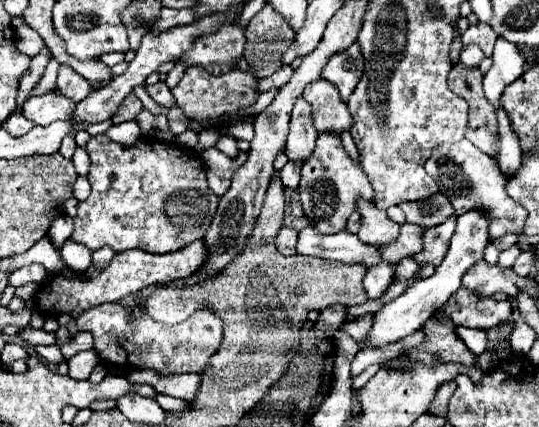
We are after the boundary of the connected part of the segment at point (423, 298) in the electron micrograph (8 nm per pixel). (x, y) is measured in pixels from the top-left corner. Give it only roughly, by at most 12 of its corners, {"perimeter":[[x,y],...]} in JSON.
{"perimeter":[[489,213],[459,215],[447,257],[375,313],[371,347],[411,335],[483,259]]}

